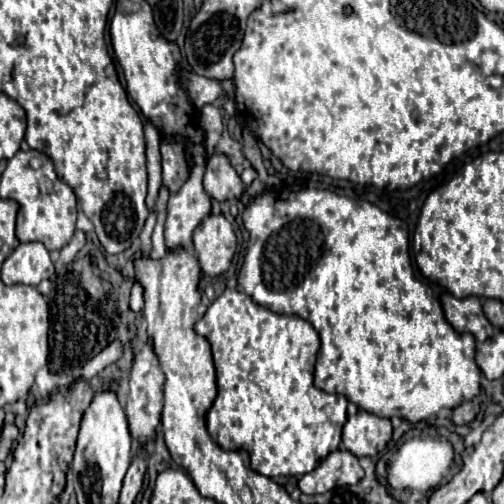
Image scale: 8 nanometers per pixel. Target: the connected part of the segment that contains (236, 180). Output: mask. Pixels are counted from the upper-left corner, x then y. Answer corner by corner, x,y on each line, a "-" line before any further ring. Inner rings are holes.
214,152
208,158
208,166
206,166
206,174
204,174
204,188
212,198
216,198
220,202
232,200
232,198
240,200
246,190
244,182
232,168
228,156
220,154
220,152

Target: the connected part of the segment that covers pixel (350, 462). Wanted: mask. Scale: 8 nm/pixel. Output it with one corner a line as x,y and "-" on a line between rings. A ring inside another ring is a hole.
340,448
332,452
326,460
322,460
318,468
304,474
298,482
298,488
304,494
322,494
336,486
358,484
362,478
364,478
364,470
358,458
346,448

